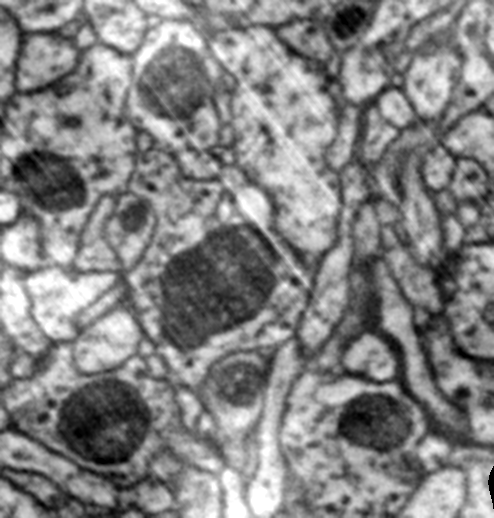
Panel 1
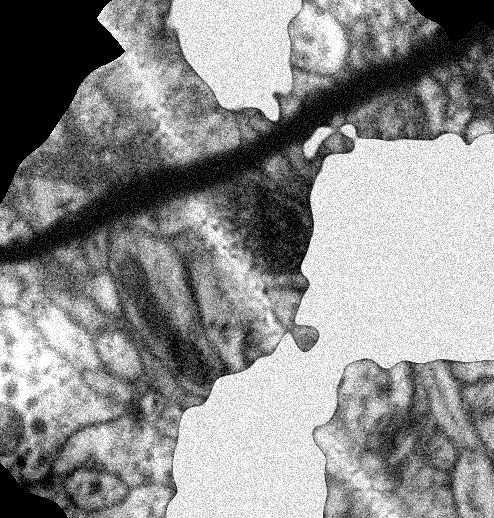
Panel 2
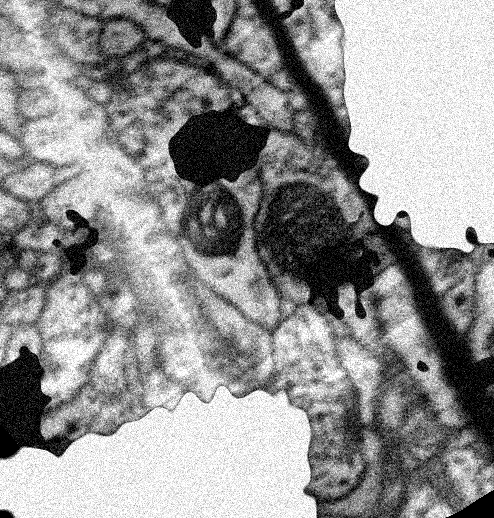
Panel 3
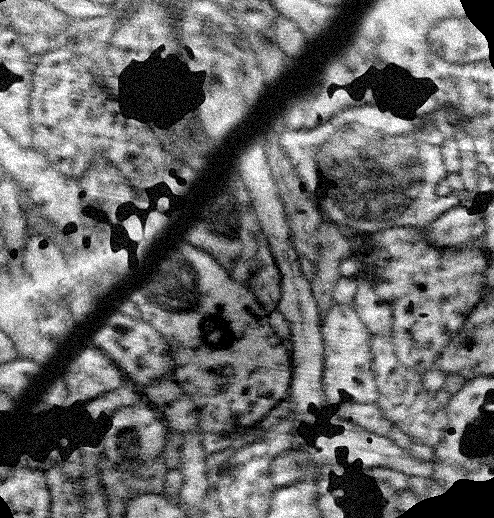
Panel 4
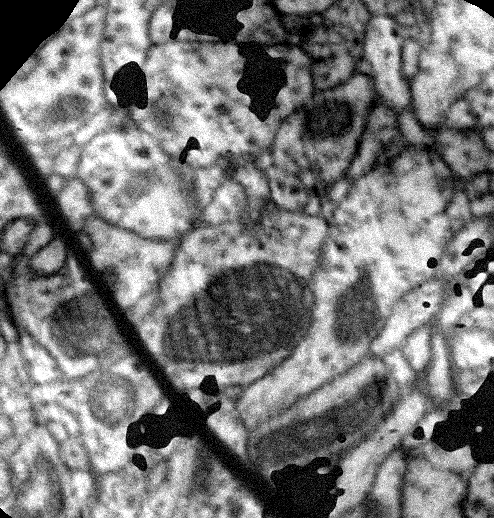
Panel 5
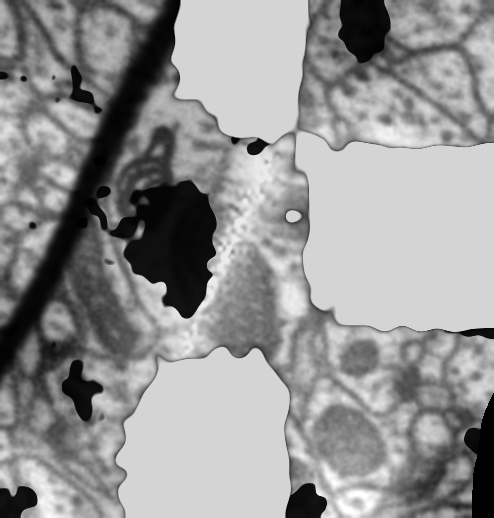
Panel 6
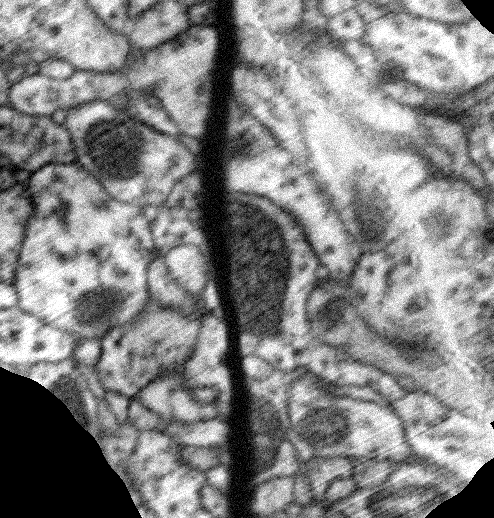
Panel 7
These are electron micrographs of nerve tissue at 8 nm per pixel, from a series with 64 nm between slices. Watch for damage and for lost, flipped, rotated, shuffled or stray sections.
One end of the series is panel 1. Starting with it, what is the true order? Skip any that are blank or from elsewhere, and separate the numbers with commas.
1, 7, 5, 6, 3, 2, 4

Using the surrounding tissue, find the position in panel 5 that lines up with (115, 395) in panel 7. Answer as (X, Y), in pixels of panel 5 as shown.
(73, 159)

